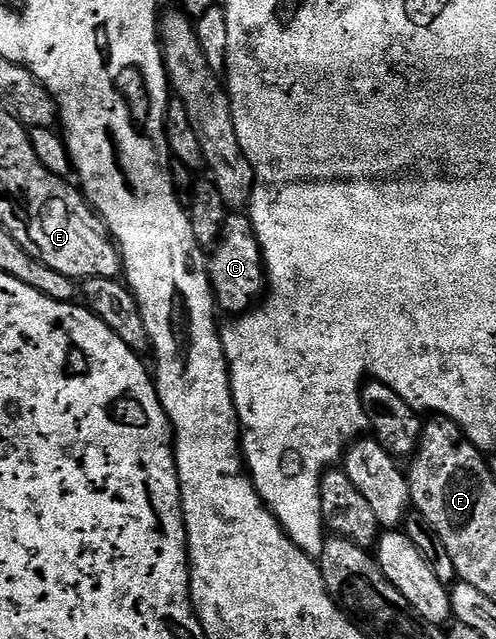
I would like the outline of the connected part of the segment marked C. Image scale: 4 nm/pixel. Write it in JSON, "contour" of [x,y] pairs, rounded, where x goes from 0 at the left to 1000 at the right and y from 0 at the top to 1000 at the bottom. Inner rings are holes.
{"contour":[[[460,335],[458,344],[450,347],[446,371],[423,394],[417,426],[433,459],[433,477],[444,488],[460,487],[460,495],[480,496],[496,493],[524,473],[522,460],[528,455],[532,460],[538,449],[538,421],[504,335]]]}

